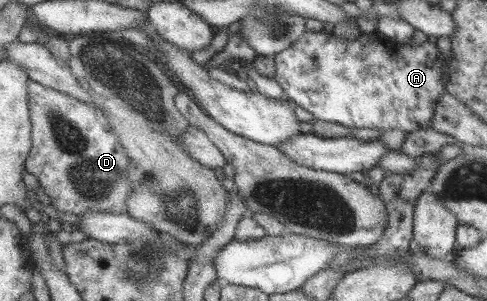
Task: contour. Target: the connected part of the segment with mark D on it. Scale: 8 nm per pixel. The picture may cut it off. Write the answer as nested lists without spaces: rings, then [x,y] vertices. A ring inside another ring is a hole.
[[[30,81],[31,91],[31,114],[33,115],[33,150],[30,159],[27,162],[27,171],[33,174],[41,183],[41,190],[45,199],[49,200],[52,205],[60,212],[70,212],[76,216],[86,216],[88,212],[108,211],[113,213],[127,213],[129,211],[130,197],[134,194],[134,183],[130,179],[130,167],[132,158],[128,155],[126,146],[122,141],[121,135],[115,130],[111,119],[100,109],[96,103],[86,103],[81,99],[76,99],[67,93],[50,89],[37,81]]]

